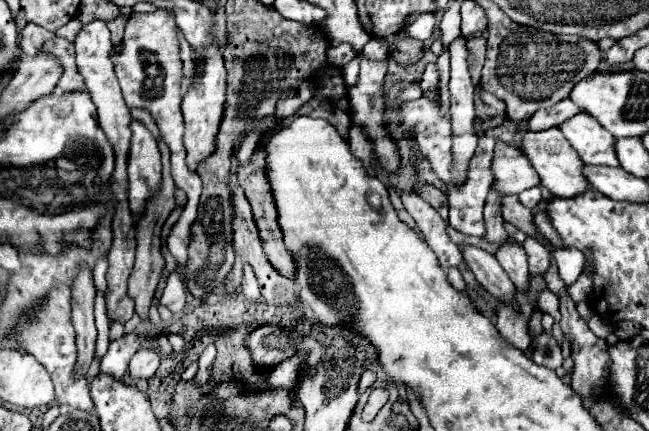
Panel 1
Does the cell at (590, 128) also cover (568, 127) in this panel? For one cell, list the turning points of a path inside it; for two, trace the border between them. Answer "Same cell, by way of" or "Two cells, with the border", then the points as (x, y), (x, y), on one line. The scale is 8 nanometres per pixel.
Same cell, by way of (580, 123)

